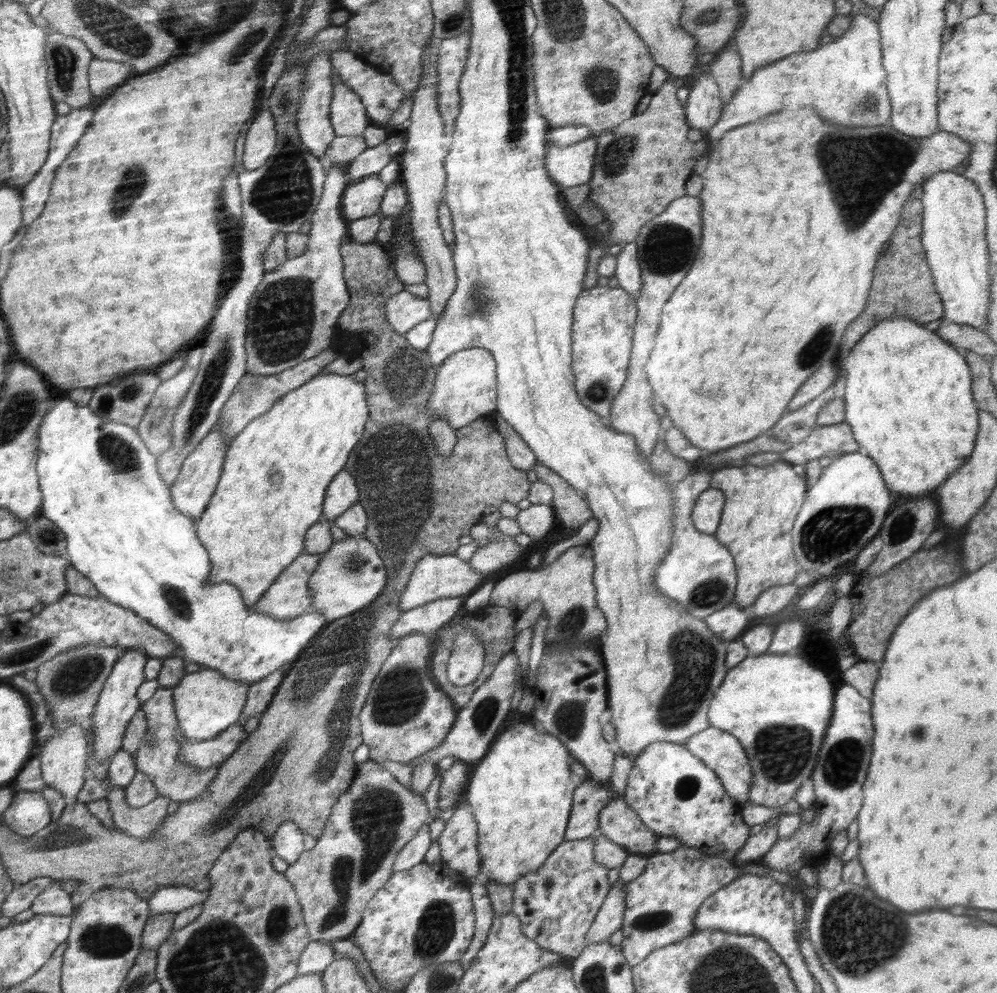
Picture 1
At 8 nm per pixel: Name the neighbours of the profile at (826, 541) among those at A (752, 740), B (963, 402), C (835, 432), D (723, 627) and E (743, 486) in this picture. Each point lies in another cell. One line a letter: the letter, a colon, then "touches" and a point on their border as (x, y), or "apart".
A: apart
B: touches (880, 472)
C: touches (846, 453)
D: apart
E: touches (792, 529)

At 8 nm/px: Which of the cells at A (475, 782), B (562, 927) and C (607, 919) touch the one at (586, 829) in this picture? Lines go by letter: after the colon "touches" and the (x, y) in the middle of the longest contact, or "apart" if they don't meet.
A: touches (569, 813)
B: touches (580, 839)
C: apart

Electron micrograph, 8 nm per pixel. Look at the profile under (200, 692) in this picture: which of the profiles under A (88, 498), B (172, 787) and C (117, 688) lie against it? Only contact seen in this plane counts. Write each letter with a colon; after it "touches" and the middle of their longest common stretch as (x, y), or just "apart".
A: touches (226, 677)
B: touches (174, 710)
C: apart

